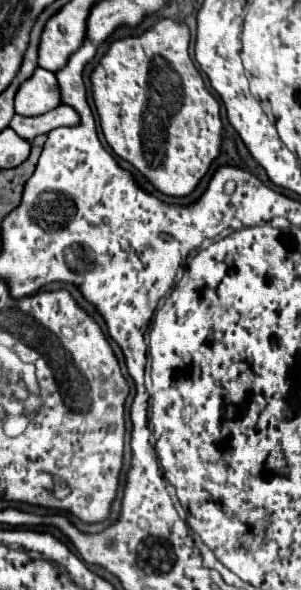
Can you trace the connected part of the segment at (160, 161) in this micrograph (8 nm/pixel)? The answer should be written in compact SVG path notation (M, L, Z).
M173 19L155 23L139 37L113 41L105 57L91 73L93 97L101 117L101 127L111 149L141 171L157 191L165 195L189 195L219 155L223 123L217 99L203 87L201 73L189 59L189 29Z

